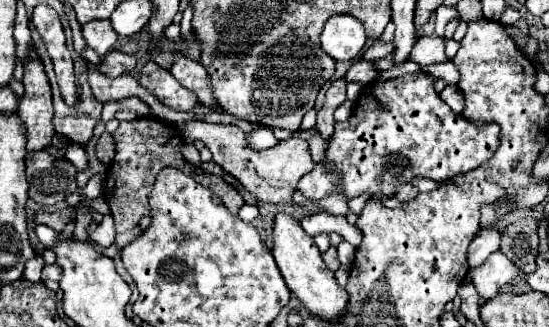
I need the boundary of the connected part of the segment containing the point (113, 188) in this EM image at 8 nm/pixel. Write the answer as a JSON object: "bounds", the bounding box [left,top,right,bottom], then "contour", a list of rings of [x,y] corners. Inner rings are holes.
{"bounds":[103,118,245,232],"contour":[[[137,118],[131,122],[121,122],[119,128],[113,132],[113,138],[115,138],[115,152],[117,154],[115,154],[113,164],[107,170],[109,174],[105,180],[105,194],[103,196],[111,208],[111,216],[115,220],[117,232],[125,232],[129,228],[135,228],[139,224],[141,216],[149,214],[149,202],[147,202],[149,190],[153,188],[155,176],[159,174],[159,170],[167,168],[167,166],[179,168],[181,172],[195,176],[195,180],[199,180],[201,184],[211,180],[209,188],[221,198],[221,202],[229,208],[231,214],[237,214],[239,208],[245,204],[243,196],[233,186],[229,186],[223,178],[217,178],[219,182],[213,184],[213,176],[209,176],[209,174],[197,170],[193,164],[185,162],[185,158],[181,156],[183,136],[171,124],[161,122],[157,118]]]}

